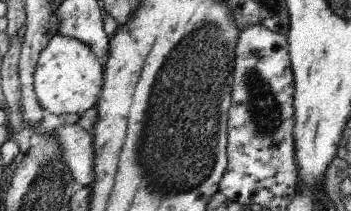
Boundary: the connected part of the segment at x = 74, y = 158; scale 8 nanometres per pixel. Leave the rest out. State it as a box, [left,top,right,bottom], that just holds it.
[51,124,94,186]

